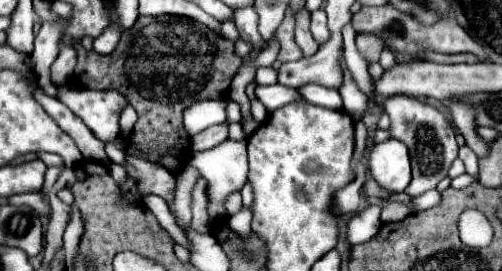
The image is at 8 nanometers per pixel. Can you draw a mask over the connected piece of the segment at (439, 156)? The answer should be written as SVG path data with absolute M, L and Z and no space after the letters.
M395 94L391 96L383 110L391 118L391 136L405 142L411 154L411 166L413 166L413 180L407 186L405 194L419 196L431 188L437 186L439 180L447 178L447 172L457 158L457 140L455 140L455 128L453 124L433 106L411 98L407 94Z

